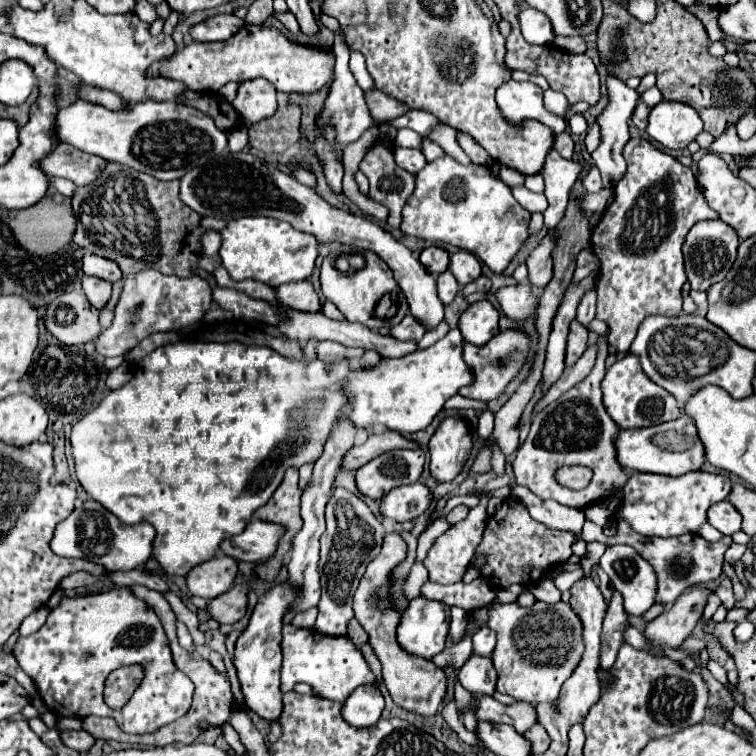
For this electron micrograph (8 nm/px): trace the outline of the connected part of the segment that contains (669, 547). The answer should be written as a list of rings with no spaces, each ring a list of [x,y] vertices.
[[[586,520],[584,528],[582,528],[582,536],[586,542],[602,542],[606,546],[610,544],[628,544],[632,546],[636,552],[640,552],[640,556],[654,568],[656,578],[658,578],[658,594],[656,594],[656,602],[664,604],[666,608],[670,608],[676,598],[690,586],[696,584],[706,584],[710,580],[716,580],[722,574],[722,564],[724,564],[724,552],[730,548],[732,538],[730,536],[722,536],[718,542],[708,542],[704,540],[700,534],[682,534],[676,538],[656,538],[656,540],[644,540],[644,536],[636,536],[636,532],[632,532],[628,528],[628,524],[618,524],[618,530],[614,536],[606,536],[602,532],[600,526],[596,526],[594,522]]]

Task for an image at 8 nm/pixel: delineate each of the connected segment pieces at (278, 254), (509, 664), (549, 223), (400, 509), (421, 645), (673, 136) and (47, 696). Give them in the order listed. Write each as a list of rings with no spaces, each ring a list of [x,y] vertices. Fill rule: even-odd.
[[[248,216],[240,220],[230,220],[222,230],[222,246],[218,250],[222,258],[222,266],[234,280],[258,280],[258,276],[266,276],[268,286],[280,286],[284,282],[306,280],[318,256],[318,242],[314,236],[292,228],[288,222],[264,218],[264,216]]]
[[[510,602],[490,604],[488,610],[486,626],[498,634],[498,644],[492,652],[498,672],[498,692],[528,704],[554,702],[584,650],[582,624],[570,604],[558,602],[552,606],[536,602],[532,608],[522,608],[516,602]]]
[[[550,150],[540,174],[544,176],[544,194],[548,200],[548,207],[543,213],[544,225],[548,229],[554,229],[563,217],[563,214],[558,212],[559,209],[566,211],[568,192],[572,190],[572,184],[580,174],[580,164],[564,160],[556,150]]]
[[[416,482],[388,492],[388,496],[382,498],[380,512],[382,516],[392,518],[394,522],[408,522],[426,512],[430,502],[432,502],[432,492],[422,482]]]
[[[414,598],[400,616],[398,644],[414,656],[432,660],[448,642],[446,606],[428,598]]]
[[[662,100],[650,110],[646,132],[664,148],[680,150],[702,132],[702,120],[692,106]]]
[[[124,586],[94,596],[62,596],[46,624],[36,634],[16,642],[14,656],[56,716],[110,716],[128,734],[148,734],[184,716],[192,704],[194,684],[174,666],[158,616]],[[134,662],[144,668],[144,678],[122,710],[108,708],[102,698],[104,680],[112,670]]]

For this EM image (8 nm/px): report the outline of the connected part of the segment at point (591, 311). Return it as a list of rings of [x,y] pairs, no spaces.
[[[588,290],[588,292],[582,296],[580,304],[578,304],[578,314],[576,314],[576,318],[580,318],[584,326],[588,326],[590,320],[594,320],[594,314],[596,314],[596,292],[594,292],[594,290]]]

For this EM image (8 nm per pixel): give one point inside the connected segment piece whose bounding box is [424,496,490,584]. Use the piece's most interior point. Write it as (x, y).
(448, 559)

